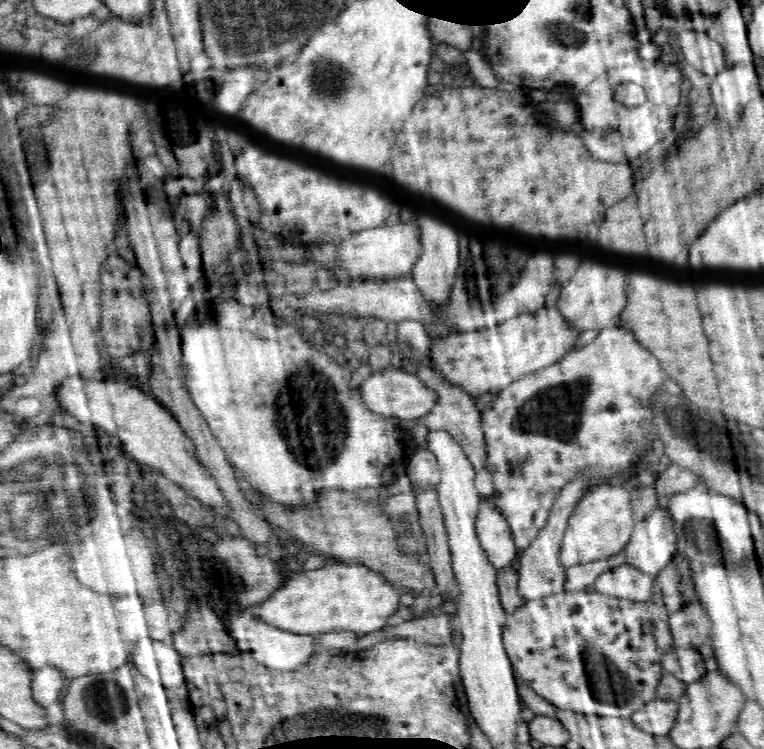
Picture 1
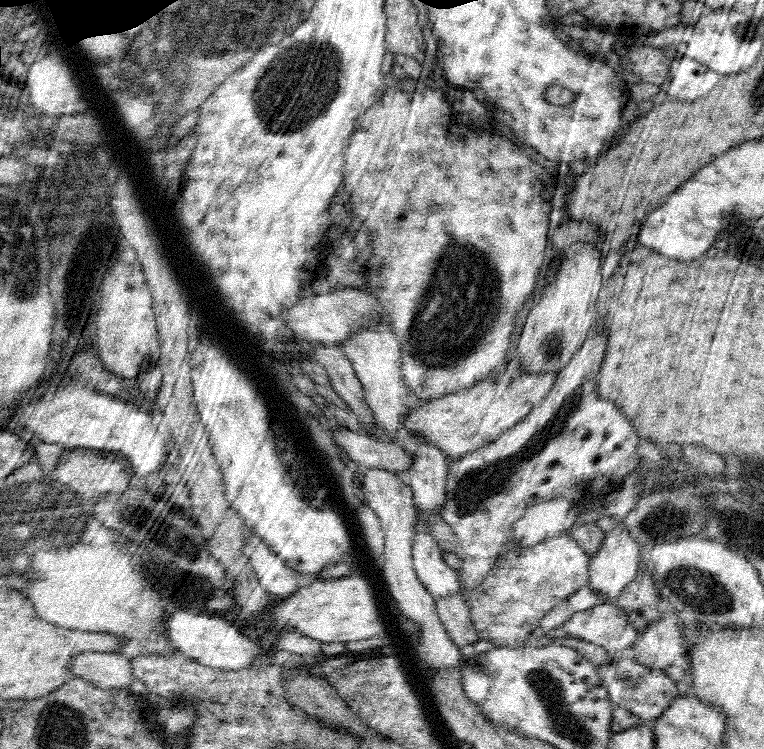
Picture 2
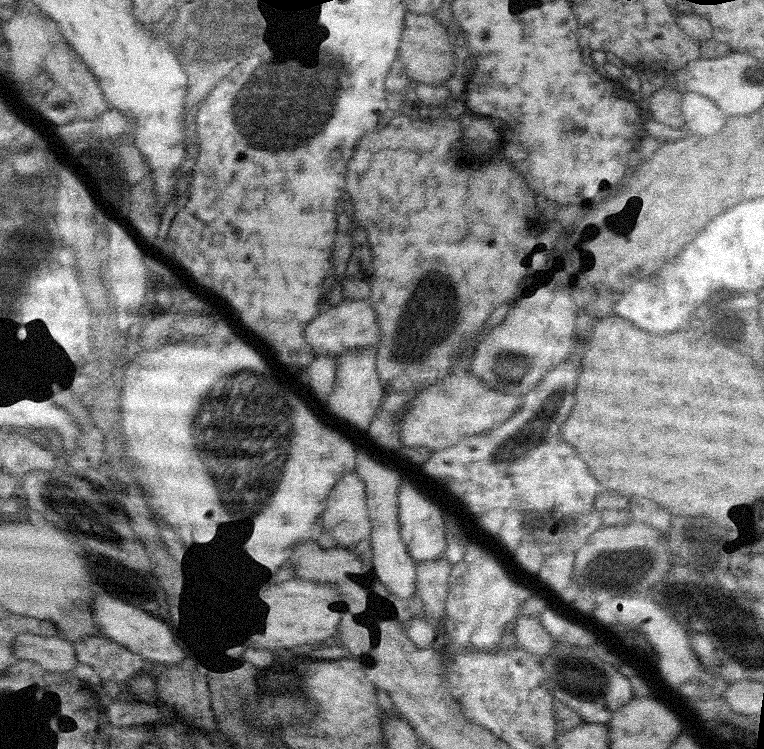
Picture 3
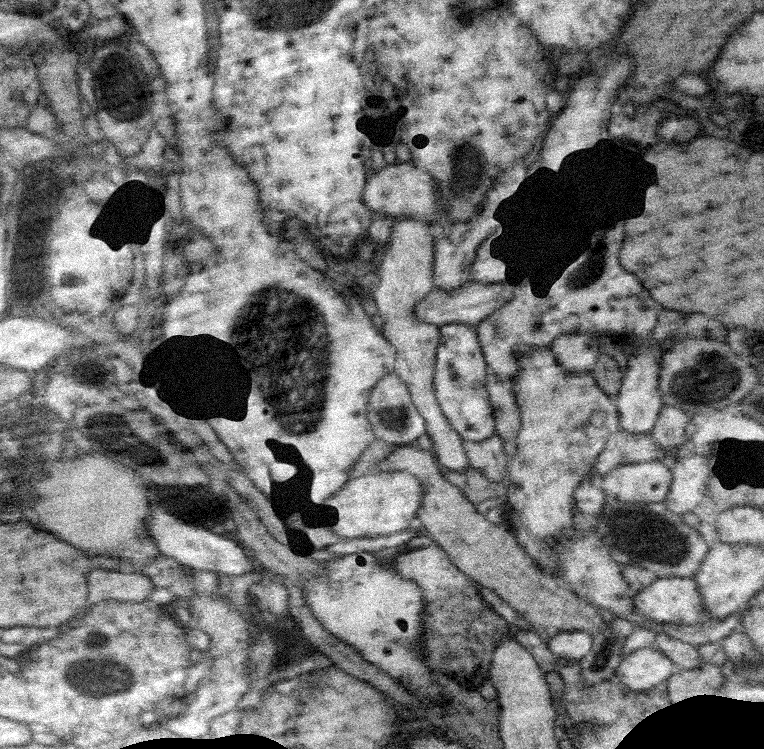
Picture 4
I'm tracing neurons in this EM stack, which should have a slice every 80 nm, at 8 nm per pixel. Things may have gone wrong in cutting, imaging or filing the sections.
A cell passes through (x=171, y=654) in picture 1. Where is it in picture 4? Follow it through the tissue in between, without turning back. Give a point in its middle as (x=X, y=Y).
(x=104, y=584)

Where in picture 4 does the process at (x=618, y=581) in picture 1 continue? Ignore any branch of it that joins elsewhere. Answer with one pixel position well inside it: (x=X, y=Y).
(x=648, y=482)

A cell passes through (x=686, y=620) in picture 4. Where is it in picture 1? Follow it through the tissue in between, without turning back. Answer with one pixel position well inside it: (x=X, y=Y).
(x=657, y=718)

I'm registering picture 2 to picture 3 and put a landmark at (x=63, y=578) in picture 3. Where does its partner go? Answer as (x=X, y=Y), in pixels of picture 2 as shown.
(x=120, y=588)

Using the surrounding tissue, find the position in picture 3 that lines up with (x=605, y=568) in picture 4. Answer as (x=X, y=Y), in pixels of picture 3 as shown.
(x=528, y=700)

